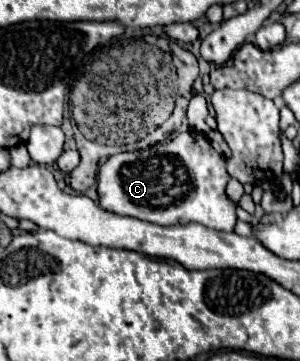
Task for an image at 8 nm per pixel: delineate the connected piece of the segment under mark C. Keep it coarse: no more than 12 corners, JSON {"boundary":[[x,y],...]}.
{"boundary":[[203,133],[111,155],[99,205],[233,231],[225,157]]}

